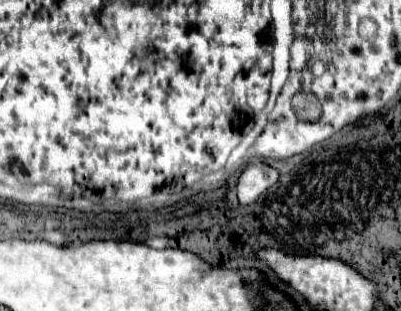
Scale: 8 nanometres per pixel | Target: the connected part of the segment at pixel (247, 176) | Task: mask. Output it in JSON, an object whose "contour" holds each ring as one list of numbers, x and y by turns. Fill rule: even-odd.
{"contour":[[249,164,237,180,237,196,241,204,253,204,279,178,279,172,267,164]]}

